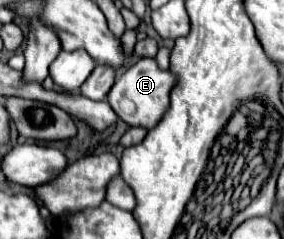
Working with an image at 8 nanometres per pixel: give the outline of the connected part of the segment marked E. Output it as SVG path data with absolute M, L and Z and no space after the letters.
M139 59L115 81L107 101L117 111L117 115L131 127L151 129L159 123L165 109L169 107L169 93L175 87L175 83L177 83L177 75L171 71L159 69L155 59Z

